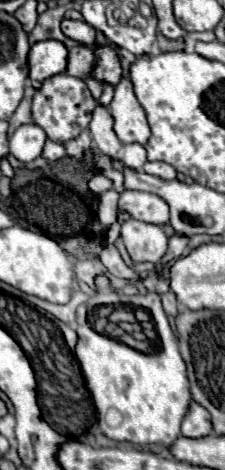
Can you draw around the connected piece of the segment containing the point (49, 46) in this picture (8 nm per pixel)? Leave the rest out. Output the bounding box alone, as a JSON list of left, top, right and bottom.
[28,40,68,88]

